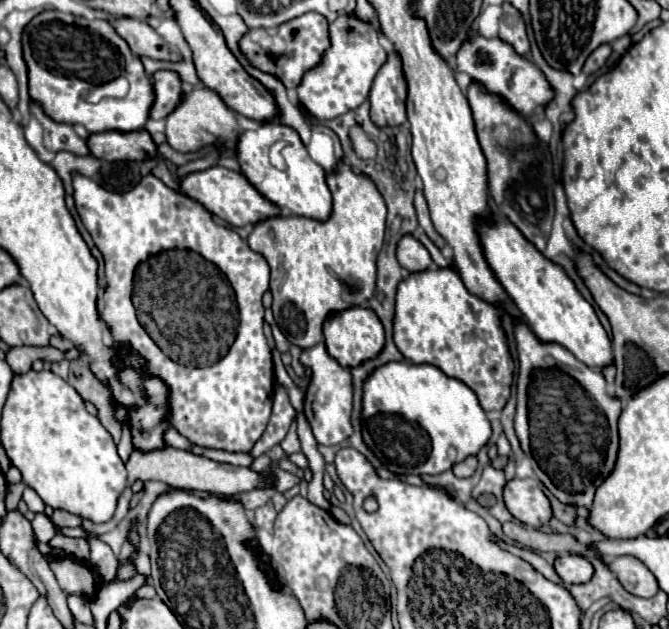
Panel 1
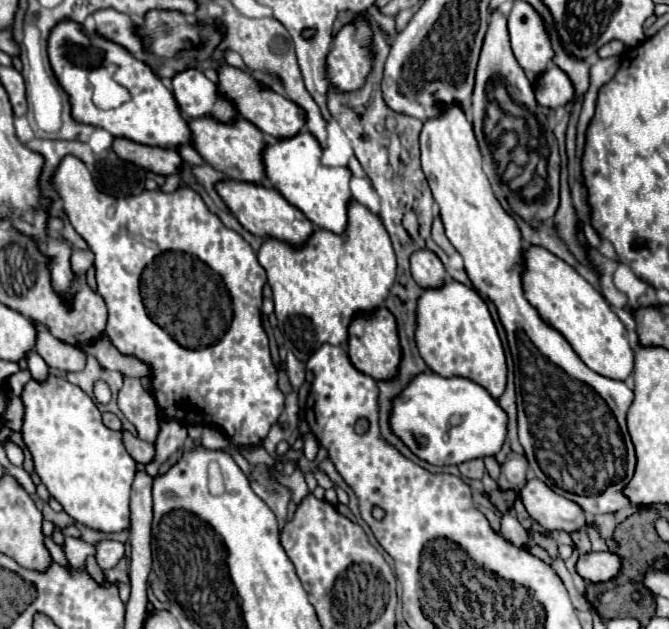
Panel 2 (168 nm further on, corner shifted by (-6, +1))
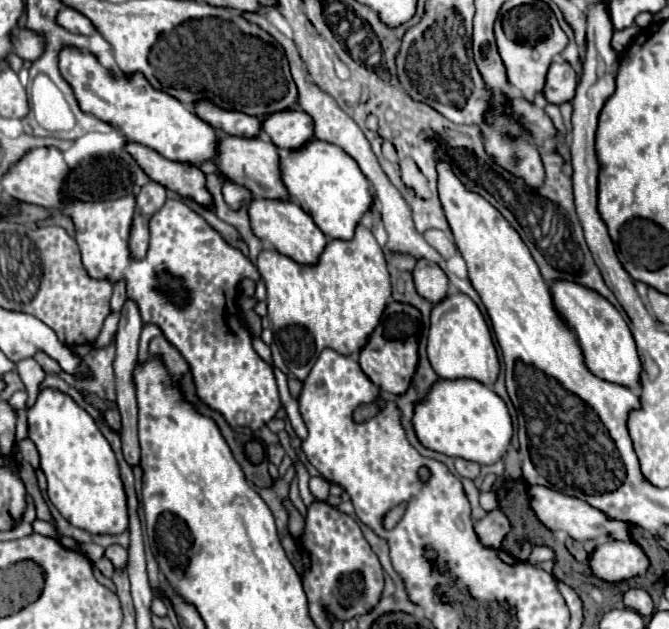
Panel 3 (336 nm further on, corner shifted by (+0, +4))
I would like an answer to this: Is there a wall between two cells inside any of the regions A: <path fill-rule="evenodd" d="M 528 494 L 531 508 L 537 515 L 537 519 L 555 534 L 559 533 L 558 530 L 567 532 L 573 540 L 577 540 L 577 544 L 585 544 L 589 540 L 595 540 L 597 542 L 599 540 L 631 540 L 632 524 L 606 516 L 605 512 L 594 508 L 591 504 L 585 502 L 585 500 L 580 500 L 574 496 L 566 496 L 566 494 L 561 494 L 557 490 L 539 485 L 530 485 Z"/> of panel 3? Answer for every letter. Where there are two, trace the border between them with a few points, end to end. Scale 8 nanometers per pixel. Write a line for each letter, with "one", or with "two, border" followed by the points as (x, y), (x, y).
A: one

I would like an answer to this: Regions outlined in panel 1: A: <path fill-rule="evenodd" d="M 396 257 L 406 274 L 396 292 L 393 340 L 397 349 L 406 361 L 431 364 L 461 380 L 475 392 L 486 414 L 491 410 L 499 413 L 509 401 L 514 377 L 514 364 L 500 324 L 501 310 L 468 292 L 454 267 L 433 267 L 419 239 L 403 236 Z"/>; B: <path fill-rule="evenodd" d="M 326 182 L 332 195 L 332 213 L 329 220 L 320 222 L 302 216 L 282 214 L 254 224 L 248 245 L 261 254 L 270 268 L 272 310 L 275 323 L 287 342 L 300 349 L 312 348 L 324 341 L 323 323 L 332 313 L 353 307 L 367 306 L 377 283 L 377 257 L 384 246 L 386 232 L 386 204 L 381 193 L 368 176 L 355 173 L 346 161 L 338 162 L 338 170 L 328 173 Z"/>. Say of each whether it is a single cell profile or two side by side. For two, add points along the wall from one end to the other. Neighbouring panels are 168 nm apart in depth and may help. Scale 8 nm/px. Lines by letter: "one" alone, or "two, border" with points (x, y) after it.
A: two, border (433, 267), (419, 271), (406, 274)
B: one

